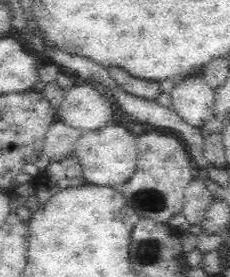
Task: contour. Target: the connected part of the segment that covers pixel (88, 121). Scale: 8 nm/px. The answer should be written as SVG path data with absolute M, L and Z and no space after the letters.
M77 83L64 93L61 122L81 132L95 131L110 124L112 106L95 88Z

